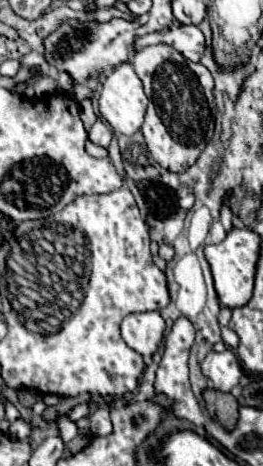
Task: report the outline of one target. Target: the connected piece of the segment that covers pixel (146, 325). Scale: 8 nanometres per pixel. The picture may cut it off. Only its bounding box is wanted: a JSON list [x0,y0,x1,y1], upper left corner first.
[121,312,165,356]

